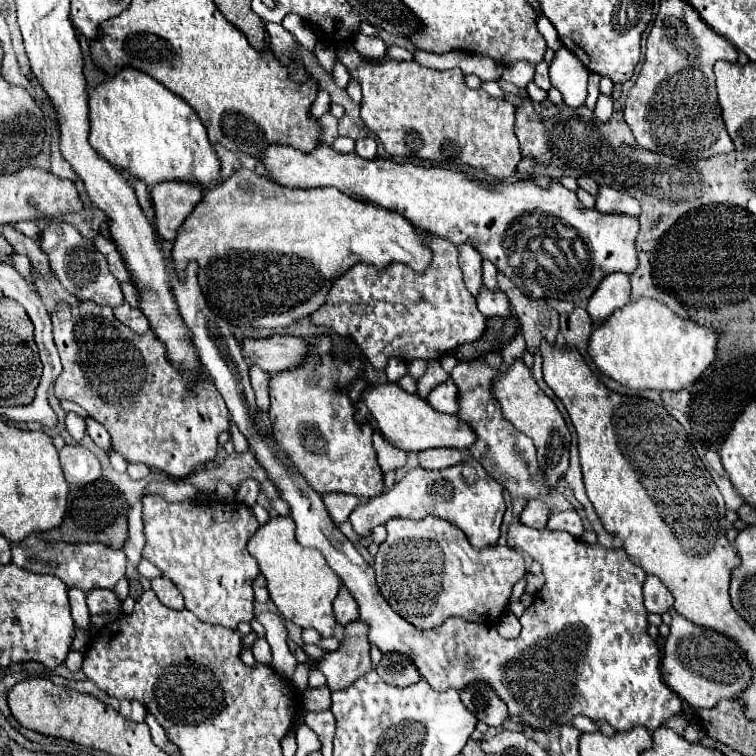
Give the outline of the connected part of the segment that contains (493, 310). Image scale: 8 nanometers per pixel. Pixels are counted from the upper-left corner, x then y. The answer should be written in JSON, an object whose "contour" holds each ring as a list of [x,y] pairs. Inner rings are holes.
{"contour":[[[482,287],[480,293],[476,295],[476,301],[478,301],[478,309],[484,313],[484,317],[502,317],[502,319],[510,317],[508,297],[500,289]]]}

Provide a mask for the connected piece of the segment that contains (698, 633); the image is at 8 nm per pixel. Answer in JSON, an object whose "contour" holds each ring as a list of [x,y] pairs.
{"contour":[[[672,611],[670,637],[666,639],[662,659],[664,683],[696,709],[712,709],[722,699],[736,699],[752,681],[752,667],[740,645],[718,631],[700,627]]]}

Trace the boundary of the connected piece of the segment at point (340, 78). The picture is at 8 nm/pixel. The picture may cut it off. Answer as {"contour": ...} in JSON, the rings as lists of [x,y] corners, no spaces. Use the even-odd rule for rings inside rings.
{"contour":[[[336,61],[336,65],[334,65],[334,69],[332,69],[332,77],[334,77],[334,81],[336,81],[336,85],[338,87],[346,87],[348,85],[348,81],[350,81],[350,77],[348,77],[348,71],[342,67],[342,63],[338,63]]]}

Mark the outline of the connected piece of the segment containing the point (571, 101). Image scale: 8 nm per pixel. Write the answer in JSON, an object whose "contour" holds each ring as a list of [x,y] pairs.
{"contour":[[[568,49],[556,51],[556,57],[550,65],[550,81],[562,93],[564,103],[570,107],[580,107],[586,101],[586,81],[588,69],[580,65],[578,57]]]}

